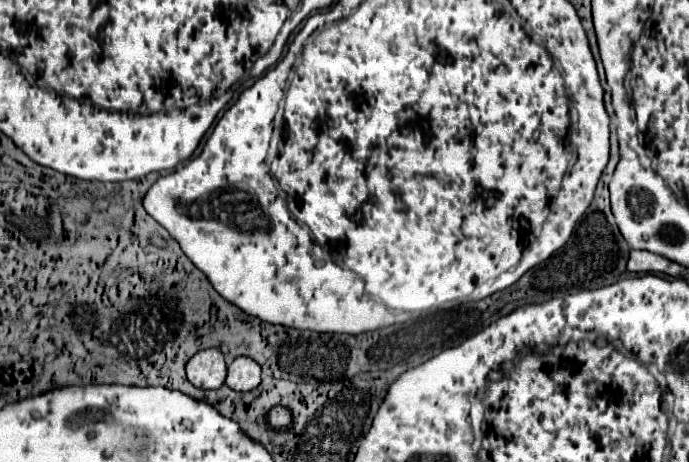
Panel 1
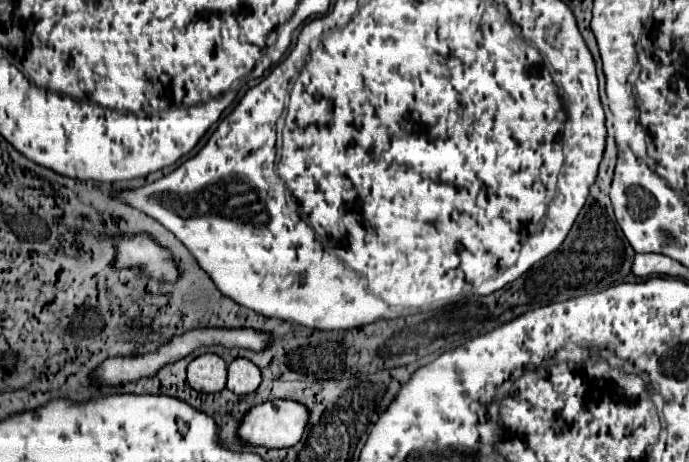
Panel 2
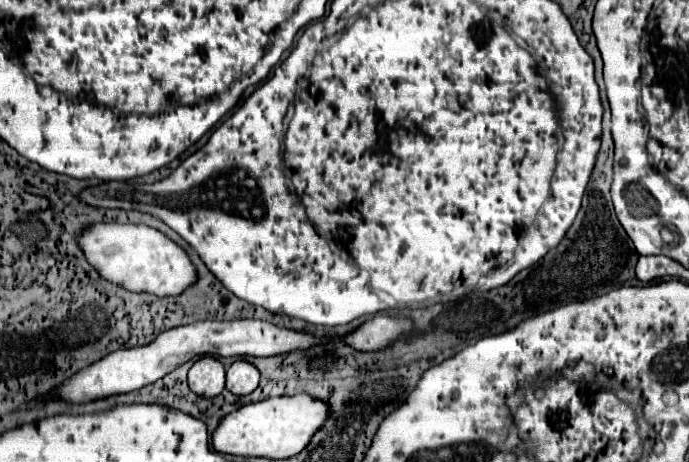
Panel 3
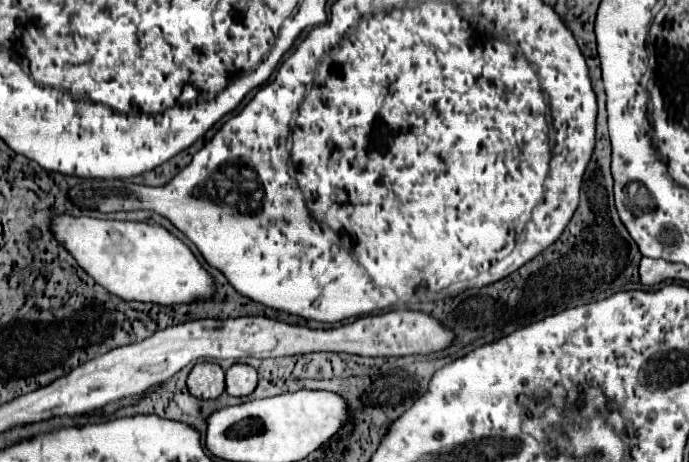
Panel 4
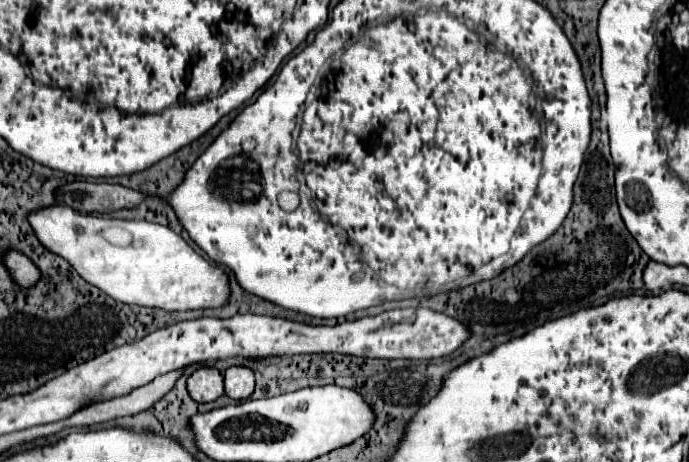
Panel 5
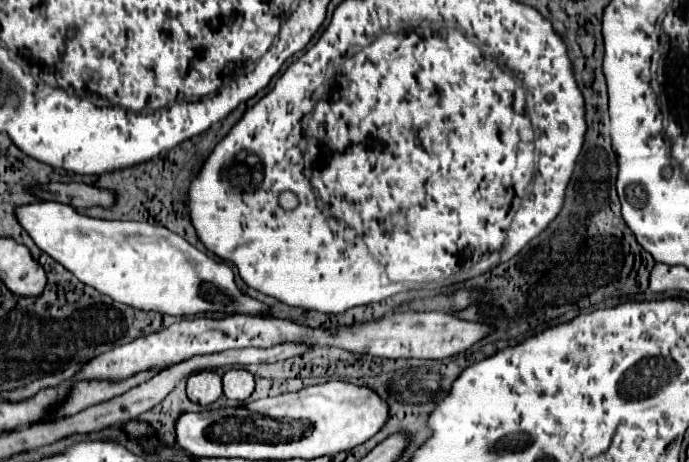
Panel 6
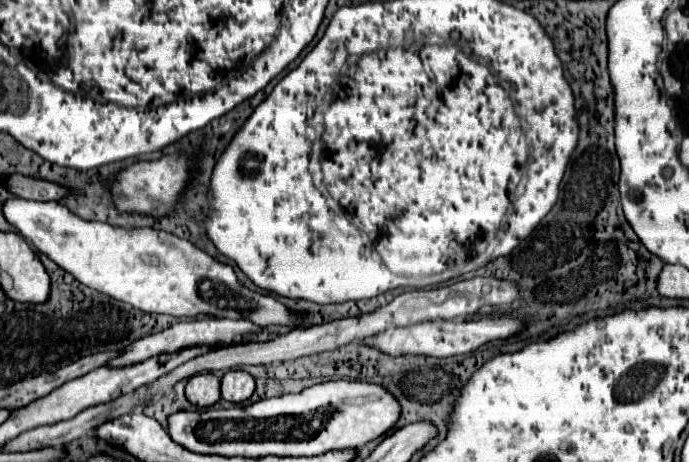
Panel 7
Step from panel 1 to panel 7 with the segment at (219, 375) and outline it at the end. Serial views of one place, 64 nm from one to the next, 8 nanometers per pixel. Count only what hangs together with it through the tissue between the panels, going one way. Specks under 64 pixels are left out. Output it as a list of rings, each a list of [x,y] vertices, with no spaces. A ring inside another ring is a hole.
[[[196,374],[186,384],[186,398],[196,408],[210,408],[220,400],[220,380],[214,374]]]

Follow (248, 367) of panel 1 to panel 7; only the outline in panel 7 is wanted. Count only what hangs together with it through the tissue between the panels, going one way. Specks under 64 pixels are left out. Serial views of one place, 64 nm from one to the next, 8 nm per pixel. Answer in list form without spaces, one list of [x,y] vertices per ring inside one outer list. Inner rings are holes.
[[[230,370],[222,378],[222,398],[234,404],[250,400],[254,394],[254,378],[244,370]]]

